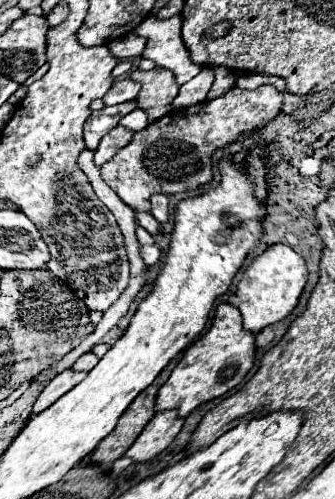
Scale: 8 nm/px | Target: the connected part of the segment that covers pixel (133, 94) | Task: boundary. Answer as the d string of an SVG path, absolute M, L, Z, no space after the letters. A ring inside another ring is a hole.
M131 79L117 81L117 83L113 83L113 87L103 95L103 103L105 103L105 105L119 105L119 103L125 103L125 101L133 101L133 99L137 99L139 87L141 87L141 85L137 85L137 83L131 81Z

